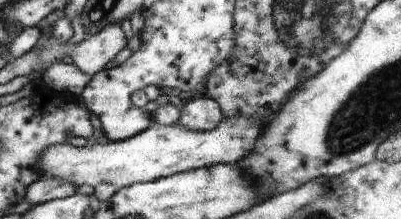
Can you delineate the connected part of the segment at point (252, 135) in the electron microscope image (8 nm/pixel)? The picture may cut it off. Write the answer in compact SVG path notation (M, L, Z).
M224 117L211 131L193 131L183 125L163 126L154 121L145 131L123 141L105 145L96 142L77 148L67 142L51 145L41 153L37 165L43 178L69 182L80 190L91 191L98 183L123 189L211 165L239 164L255 147L260 130L260 126L248 117Z

